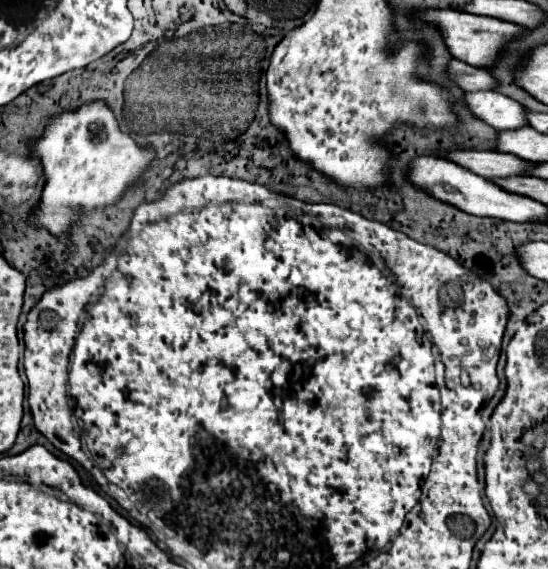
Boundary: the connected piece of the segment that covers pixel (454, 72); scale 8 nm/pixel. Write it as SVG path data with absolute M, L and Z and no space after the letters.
M451 60L447 66L449 78L465 92L471 90L493 90L495 80L493 76L483 68L473 68L461 60Z

